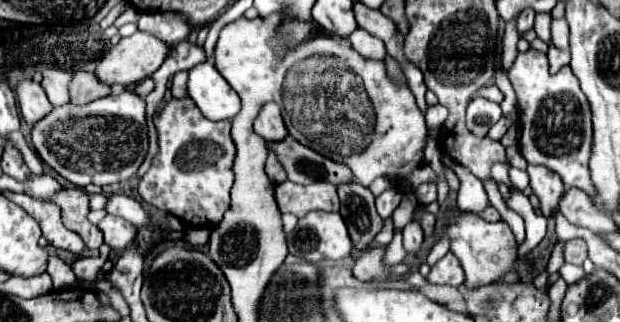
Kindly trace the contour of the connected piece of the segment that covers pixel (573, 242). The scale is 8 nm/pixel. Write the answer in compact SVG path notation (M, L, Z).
M570 239L564 243L564 261L572 265L582 265L586 259L586 241L584 239Z

